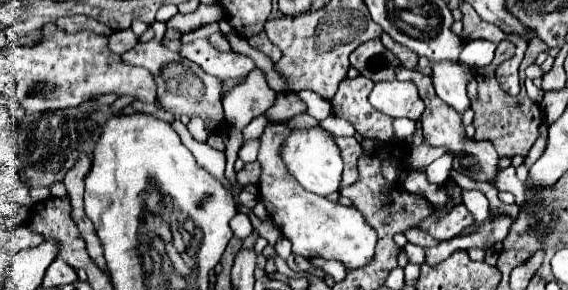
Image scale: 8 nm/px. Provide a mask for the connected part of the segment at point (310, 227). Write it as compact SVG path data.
M269 123L261 137L257 161L263 167L259 191L265 209L269 211L271 219L281 227L281 233L291 241L295 255L301 255L305 259L333 259L343 263L345 269L359 269L369 265L369 261L373 261L377 243L375 229L355 207L331 203L329 199L313 195L301 185L297 185L297 179L289 173L289 169L285 169L285 163L281 161L281 145L285 143L289 131L291 129L283 123Z

